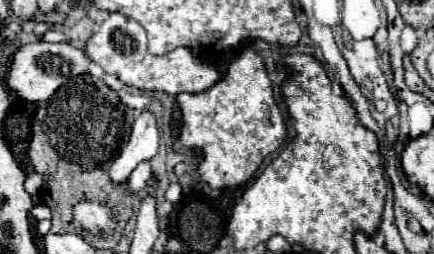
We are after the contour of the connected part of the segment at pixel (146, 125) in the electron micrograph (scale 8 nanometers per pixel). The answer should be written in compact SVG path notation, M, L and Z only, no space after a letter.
M143 112L131 130L129 142L123 146L121 154L109 168L109 176L115 184L123 184L129 180L131 172L145 160L151 160L159 148L159 132L155 126L155 116L151 112Z

